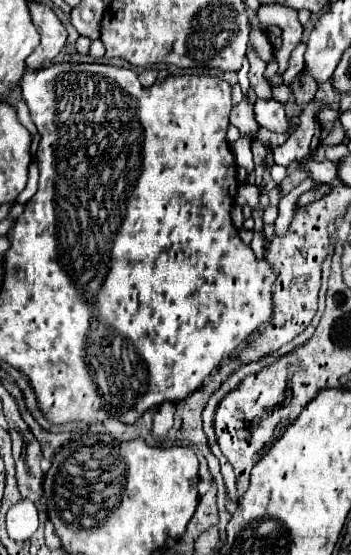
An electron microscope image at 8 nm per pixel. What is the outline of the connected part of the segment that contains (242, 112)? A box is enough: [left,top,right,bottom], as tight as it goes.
[230,99,260,141]

